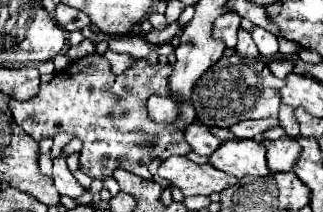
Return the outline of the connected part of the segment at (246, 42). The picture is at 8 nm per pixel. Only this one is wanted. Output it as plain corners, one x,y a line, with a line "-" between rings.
240,29
240,31
238,31
236,51
238,51
240,55
246,55
246,57
258,57
258,55
260,55
258,49
256,49
256,45
254,45
254,41
252,41
252,37
250,37
250,33
248,33
246,29

